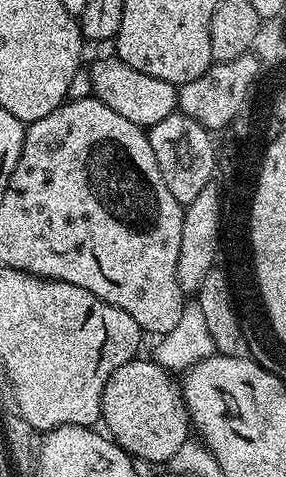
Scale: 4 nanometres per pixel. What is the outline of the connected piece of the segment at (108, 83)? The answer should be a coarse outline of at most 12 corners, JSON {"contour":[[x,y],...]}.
{"contour":[[117,57],[89,67],[92,96],[150,129],[176,114],[176,84]]}

